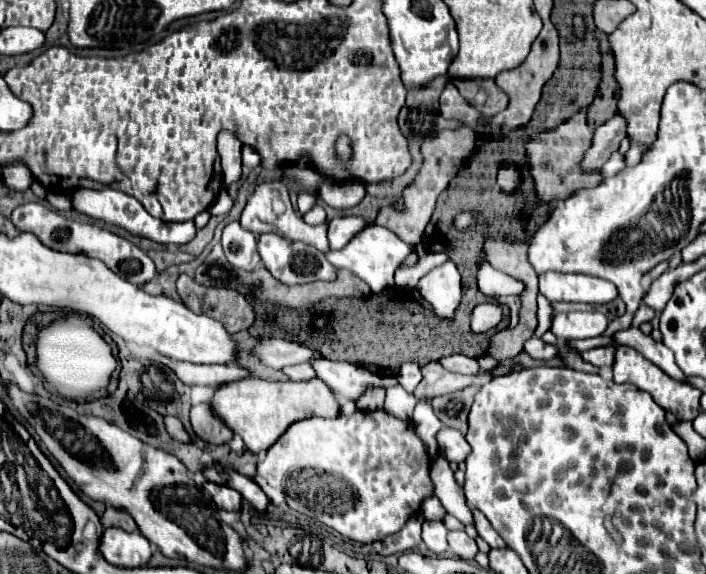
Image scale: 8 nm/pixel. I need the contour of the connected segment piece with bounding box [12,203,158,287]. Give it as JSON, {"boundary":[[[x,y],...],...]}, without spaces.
{"boundary":[[[28,203],[28,205],[16,207],[12,213],[12,223],[20,231],[34,233],[46,247],[52,247],[54,251],[72,251],[72,253],[82,253],[82,255],[90,255],[94,259],[104,261],[108,265],[108,269],[112,269],[114,273],[118,273],[120,277],[128,279],[130,283],[138,285],[138,287],[150,283],[158,275],[154,261],[142,249],[138,249],[134,243],[130,243],[106,229],[100,229],[98,225],[64,219],[62,215],[58,215],[56,211],[52,211],[44,205]]]}

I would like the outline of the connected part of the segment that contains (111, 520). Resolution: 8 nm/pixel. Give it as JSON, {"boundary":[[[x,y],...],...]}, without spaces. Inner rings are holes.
{"boundary":[[[106,507],[100,523],[102,523],[104,529],[106,527],[122,527],[124,531],[138,531],[138,527],[136,527],[136,523],[132,521],[130,515],[126,515],[122,511],[114,511],[112,507]]]}

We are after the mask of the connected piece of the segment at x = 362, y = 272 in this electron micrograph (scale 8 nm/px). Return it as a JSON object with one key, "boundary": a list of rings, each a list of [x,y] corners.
{"boundary":[[[370,223],[370,227],[364,227],[358,235],[354,235],[354,239],[350,239],[350,243],[342,251],[328,251],[326,259],[338,269],[348,269],[356,273],[362,281],[370,285],[372,293],[380,293],[382,289],[394,285],[394,271],[404,263],[411,251],[410,245],[394,235],[390,229]]]}

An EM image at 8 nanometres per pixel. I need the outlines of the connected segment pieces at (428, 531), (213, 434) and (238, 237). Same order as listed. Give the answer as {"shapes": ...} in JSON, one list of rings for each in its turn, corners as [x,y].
{"shapes":[[[[424,521],[422,525],[422,541],[430,551],[442,555],[448,551],[448,529],[442,521]]],[[[208,403],[192,407],[190,425],[192,425],[194,433],[206,443],[220,445],[220,443],[226,443],[232,439],[232,431],[212,415]]],[[[228,223],[222,231],[222,247],[226,259],[244,271],[252,271],[260,263],[256,235],[240,223]]]]}

